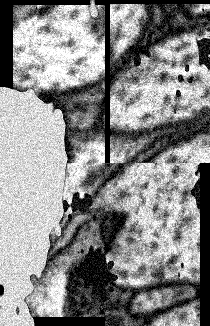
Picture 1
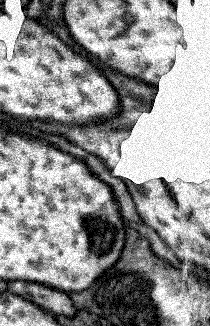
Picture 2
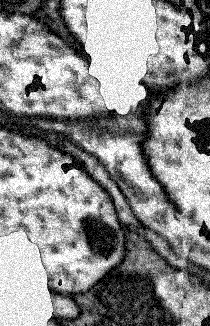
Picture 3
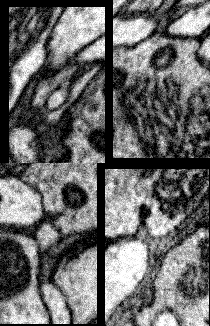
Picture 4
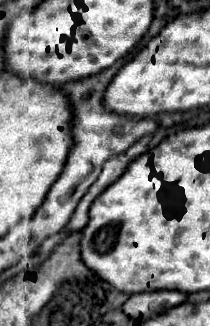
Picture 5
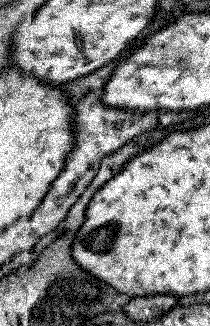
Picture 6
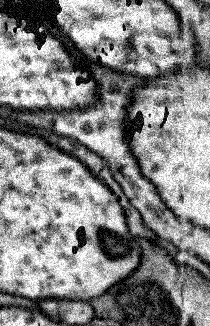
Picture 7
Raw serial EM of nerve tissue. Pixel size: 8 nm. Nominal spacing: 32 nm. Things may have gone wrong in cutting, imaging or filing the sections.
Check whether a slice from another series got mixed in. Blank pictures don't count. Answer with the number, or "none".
4

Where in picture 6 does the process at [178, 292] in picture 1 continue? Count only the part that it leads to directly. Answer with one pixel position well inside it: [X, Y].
[147, 309]

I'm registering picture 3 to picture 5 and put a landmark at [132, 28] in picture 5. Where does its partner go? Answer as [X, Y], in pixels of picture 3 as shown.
[80, 25]

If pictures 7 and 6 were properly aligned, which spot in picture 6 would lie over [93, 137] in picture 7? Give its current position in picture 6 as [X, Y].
[115, 135]

